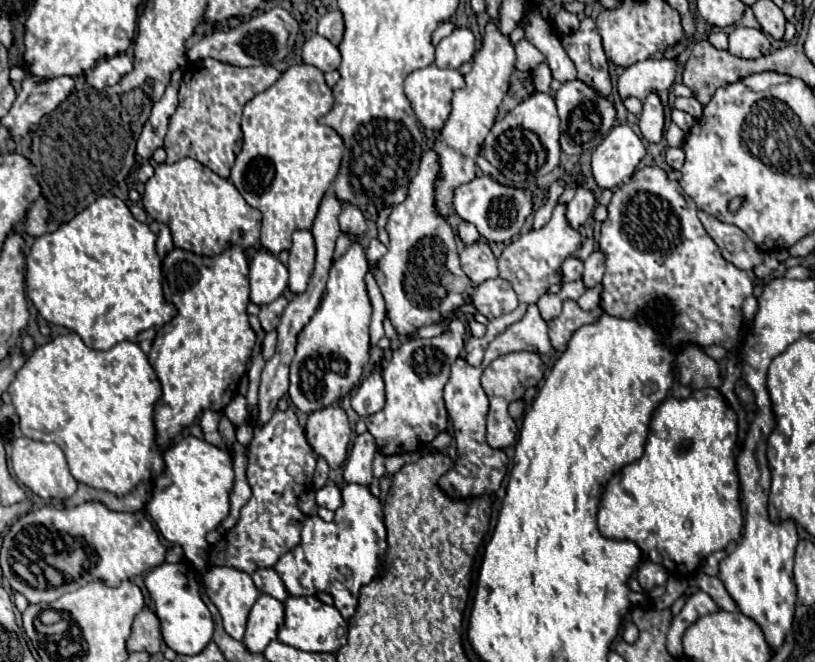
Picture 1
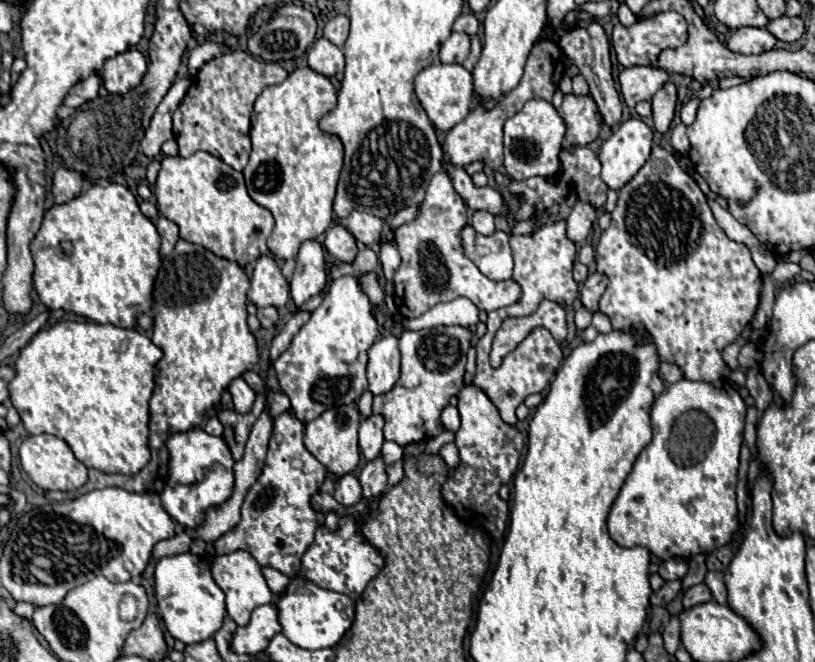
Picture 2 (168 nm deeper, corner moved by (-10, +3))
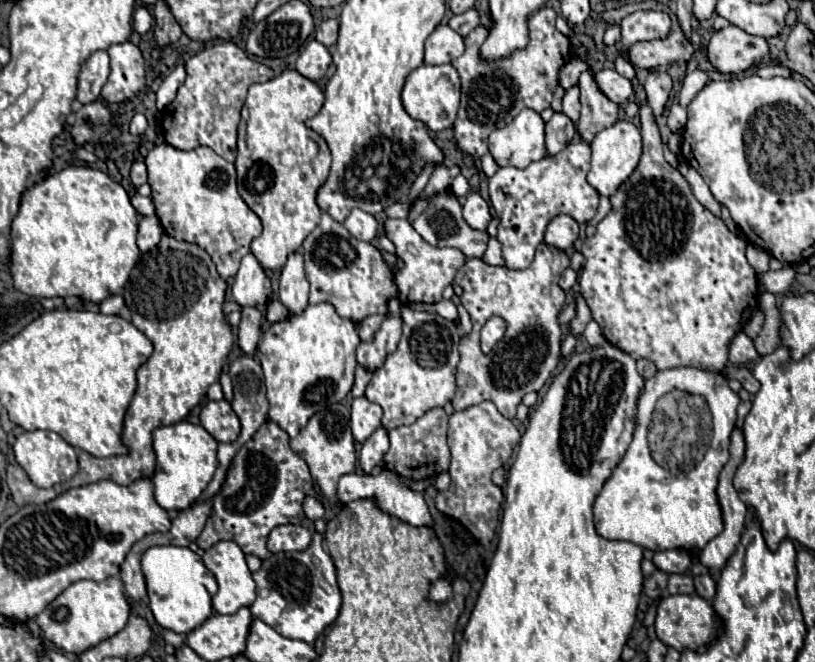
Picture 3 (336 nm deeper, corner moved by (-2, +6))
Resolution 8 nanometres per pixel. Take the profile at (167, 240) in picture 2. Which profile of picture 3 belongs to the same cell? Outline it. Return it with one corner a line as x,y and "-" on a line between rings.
140,217
138,221
138,247
142,253
150,251
160,243
162,237
162,225
158,217

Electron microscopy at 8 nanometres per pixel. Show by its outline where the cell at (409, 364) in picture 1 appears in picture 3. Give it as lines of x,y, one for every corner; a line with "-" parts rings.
410,307
402,309
404,333
398,349
386,357
384,365
374,371
372,381
366,387
366,397
384,409
382,425
392,431
400,425
412,425
426,411
434,407
444,407
452,401
456,393
454,373
458,367
458,341
456,323
430,315
424,311
414,311

